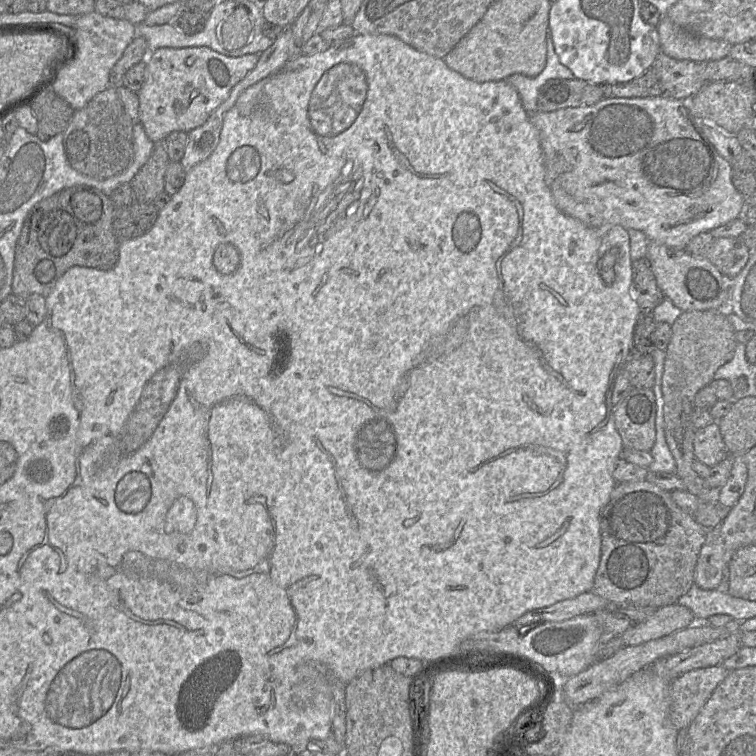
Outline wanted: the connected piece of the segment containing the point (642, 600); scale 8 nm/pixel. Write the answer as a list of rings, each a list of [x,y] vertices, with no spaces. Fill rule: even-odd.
[[[646,480],[617,483],[611,492],[608,503],[600,512],[599,524],[601,534],[601,557],[595,574],[594,584],[590,592],[610,601],[619,608],[638,608],[646,606],[660,608],[677,603],[678,599],[693,586],[696,564],[700,550],[706,540],[707,529],[698,524],[692,516],[683,512],[672,500],[670,492]]]

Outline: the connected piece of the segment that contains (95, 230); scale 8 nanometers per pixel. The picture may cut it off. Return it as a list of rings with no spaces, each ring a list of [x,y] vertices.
[[[88,185],[63,189],[37,203],[26,217],[16,245],[12,293],[21,299],[32,295],[47,297],[57,281],[71,267],[81,266],[102,271],[113,269],[119,259],[119,243],[113,229],[115,211],[116,207],[110,196]]]

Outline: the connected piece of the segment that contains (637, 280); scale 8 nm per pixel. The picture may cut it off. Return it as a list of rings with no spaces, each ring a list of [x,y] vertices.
[[[647,257],[632,262],[632,282],[630,296],[633,298],[640,313],[652,313],[665,296],[657,285],[651,263]]]

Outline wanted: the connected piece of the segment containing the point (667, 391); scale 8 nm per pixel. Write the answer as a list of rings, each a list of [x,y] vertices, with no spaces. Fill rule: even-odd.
[[[727,310],[684,311],[671,325],[671,329],[672,334],[666,349],[666,358],[662,375],[665,439],[675,460],[675,474],[684,482],[686,491],[695,495],[701,503],[718,503],[718,489],[710,488],[705,479],[698,476],[692,468],[692,464],[696,459],[693,442],[695,433],[698,429],[694,428],[691,416],[695,410],[695,395],[714,380],[714,374],[719,367],[732,359],[737,345],[735,339],[736,331],[733,329],[727,318]]]

